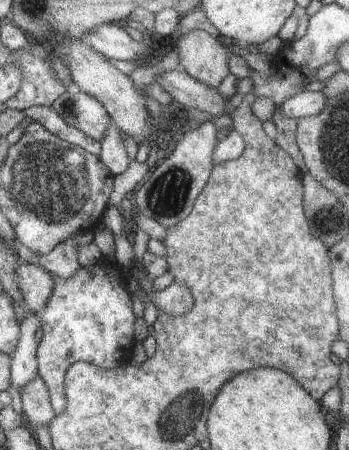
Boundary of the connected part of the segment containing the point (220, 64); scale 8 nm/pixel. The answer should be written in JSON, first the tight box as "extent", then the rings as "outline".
{"extent":[178,32,230,87],"outline":[[[207,32],[189,33],[178,39],[180,68],[209,87],[219,87],[230,73],[228,49]]]}

